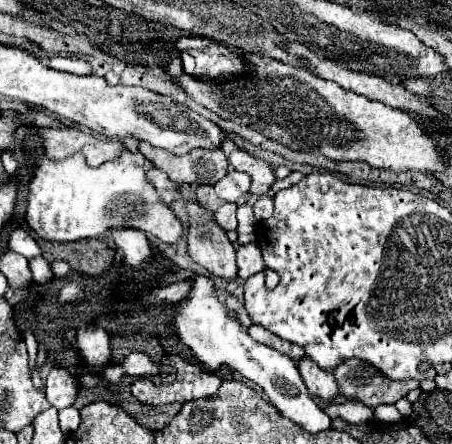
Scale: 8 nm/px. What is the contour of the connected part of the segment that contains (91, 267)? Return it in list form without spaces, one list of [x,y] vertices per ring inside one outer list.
[[[104,233],[100,239],[78,239],[76,243],[50,243],[42,245],[44,259],[46,261],[68,261],[72,271],[84,273],[90,277],[98,277],[114,261],[114,239],[108,233]]]

